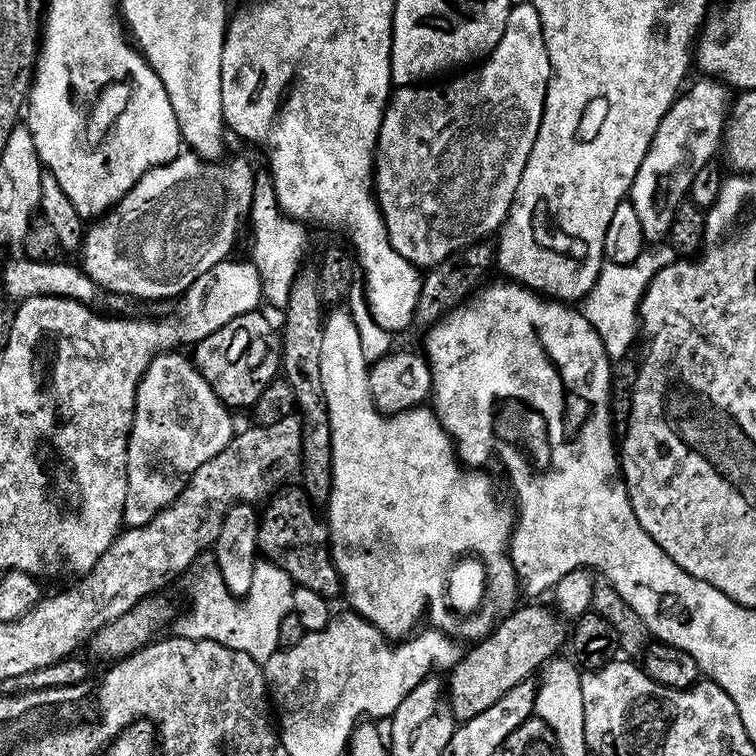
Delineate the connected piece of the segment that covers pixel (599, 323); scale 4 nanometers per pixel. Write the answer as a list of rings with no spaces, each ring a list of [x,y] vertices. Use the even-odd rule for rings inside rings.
[[[664,244],[655,247],[651,252],[642,253],[635,264],[616,265],[605,263],[600,272],[599,281],[595,290],[584,302],[582,311],[586,319],[599,332],[603,345],[607,348],[609,359],[613,363],[619,363],[627,359],[633,353],[633,346],[640,338],[642,321],[640,309],[653,278],[662,270],[679,263],[680,252],[675,245]]]

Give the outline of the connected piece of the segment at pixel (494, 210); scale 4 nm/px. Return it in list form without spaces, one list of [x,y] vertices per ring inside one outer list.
[[[531,2],[517,3],[508,19],[506,34],[502,38],[502,42],[479,67],[467,74],[457,75],[455,77],[457,80],[453,84],[444,84],[441,88],[432,88],[436,86],[401,88],[388,101],[388,109],[384,115],[382,130],[380,131],[380,145],[376,148],[374,191],[376,200],[380,203],[380,213],[384,215],[390,242],[394,246],[394,250],[398,250],[398,254],[402,254],[402,258],[406,258],[406,262],[410,262],[415,268],[421,270],[434,269],[464,248],[495,237],[504,227],[504,222],[508,219],[512,209],[512,203],[516,201],[518,186],[522,182],[522,174],[526,174],[526,166],[530,162],[534,142],[538,142],[538,134],[544,121],[544,107],[546,106],[551,77],[552,63],[550,62],[550,54],[546,50],[542,18]]]

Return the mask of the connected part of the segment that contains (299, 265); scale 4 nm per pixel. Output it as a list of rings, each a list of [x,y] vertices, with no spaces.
[[[259,171],[255,178],[255,192],[252,199],[252,215],[250,217],[250,228],[252,224],[252,263],[259,270],[260,277],[263,280],[265,301],[270,305],[278,305],[282,298],[286,298],[292,292],[292,284],[297,280],[297,275],[304,267],[306,260],[306,232],[307,227],[300,221],[290,219],[281,210],[280,203],[277,200],[277,190],[273,184],[271,173]]]

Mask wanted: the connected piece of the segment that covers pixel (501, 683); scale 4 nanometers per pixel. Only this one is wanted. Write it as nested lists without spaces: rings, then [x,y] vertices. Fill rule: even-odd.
[[[551,607],[522,608],[513,611],[493,635],[477,643],[473,647],[476,649],[461,664],[459,661],[453,667],[450,673],[450,703],[457,721],[473,720],[478,718],[478,714],[486,714],[490,706],[498,706],[510,690],[533,679],[559,653],[556,651],[567,640],[569,643],[569,625]]]

